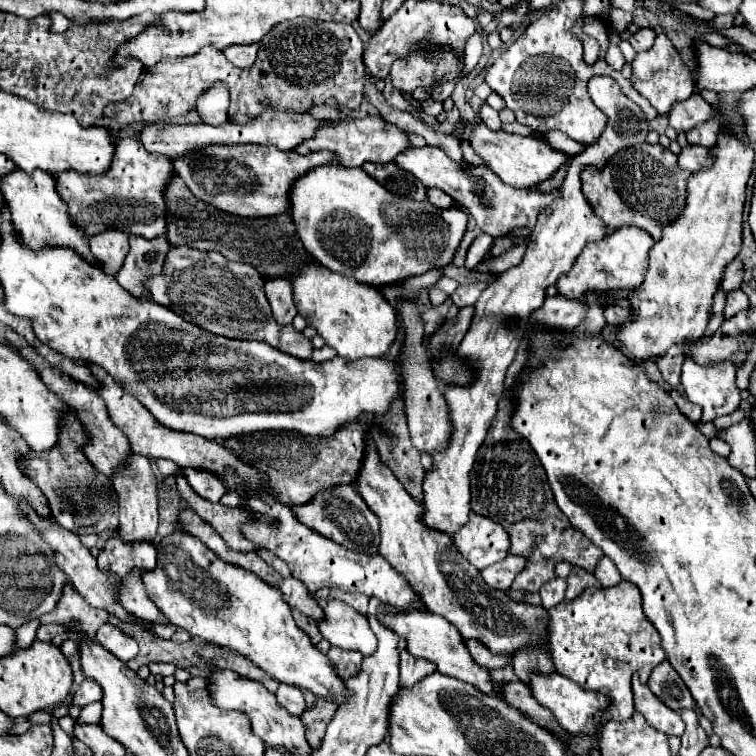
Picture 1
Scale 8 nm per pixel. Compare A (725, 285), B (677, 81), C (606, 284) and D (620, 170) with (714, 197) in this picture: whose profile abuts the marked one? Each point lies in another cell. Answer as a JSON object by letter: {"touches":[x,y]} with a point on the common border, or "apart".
{"A":{"touches":[723,270]},"B":"apart","C":{"touches":[647,266]},"D":{"touches":[679,214]}}

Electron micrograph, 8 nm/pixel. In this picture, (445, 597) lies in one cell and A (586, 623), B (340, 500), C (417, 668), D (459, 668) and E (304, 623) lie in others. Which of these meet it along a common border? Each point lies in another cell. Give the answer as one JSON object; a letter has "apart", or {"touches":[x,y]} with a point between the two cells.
{"A":{"touches":[545,627]},"B":{"touches":[372,512]},"C":"apart","D":{"touches":[448,622]},"E":"apart"}

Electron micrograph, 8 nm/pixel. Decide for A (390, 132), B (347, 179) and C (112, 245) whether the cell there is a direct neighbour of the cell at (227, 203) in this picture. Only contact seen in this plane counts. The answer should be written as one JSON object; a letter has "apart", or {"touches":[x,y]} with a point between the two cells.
{"A":{"touches":[316,150]},"B":{"touches":[299,176]},"C":"apart"}

